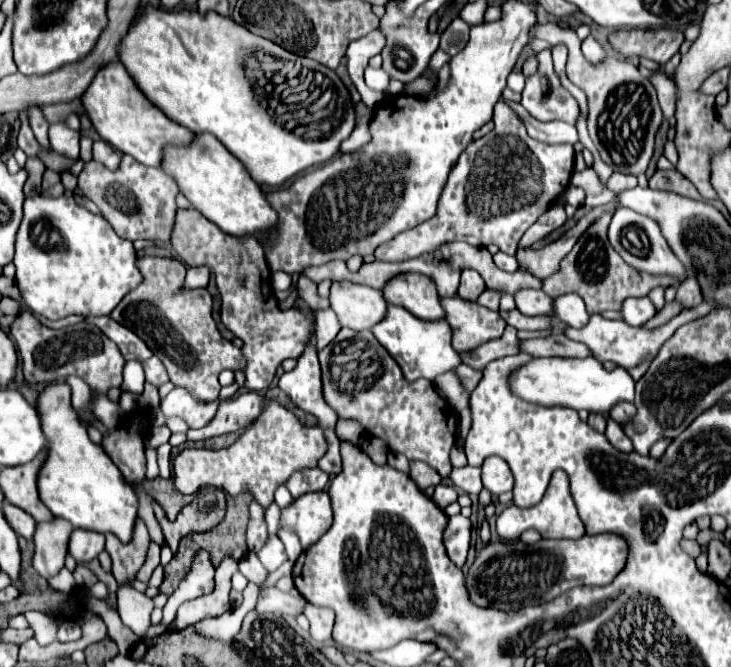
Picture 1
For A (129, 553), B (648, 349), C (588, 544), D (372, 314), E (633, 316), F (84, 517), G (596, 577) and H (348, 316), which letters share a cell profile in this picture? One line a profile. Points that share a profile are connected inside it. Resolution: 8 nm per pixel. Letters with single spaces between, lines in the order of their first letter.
A
B
C G
D H
E
F

